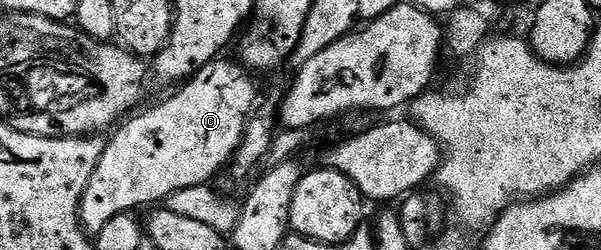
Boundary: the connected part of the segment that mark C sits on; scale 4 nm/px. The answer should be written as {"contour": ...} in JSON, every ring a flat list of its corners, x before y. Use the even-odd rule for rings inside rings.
{"contour":[[224,60,206,63,173,97,145,113,129,116,113,137,107,138,102,159,82,195,80,223,85,233,100,233,110,219,136,211,139,205,167,202,174,191,215,182,215,177,229,168,244,141,260,89,255,76,239,60]]}

